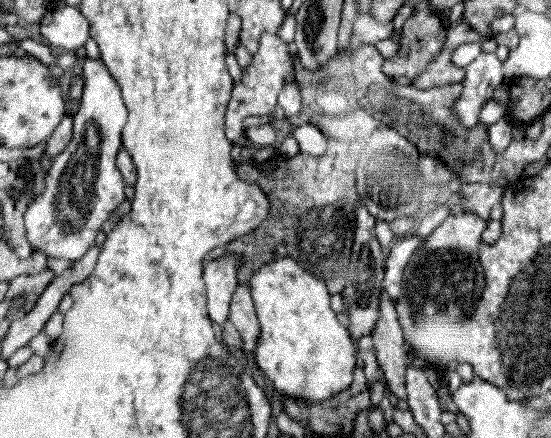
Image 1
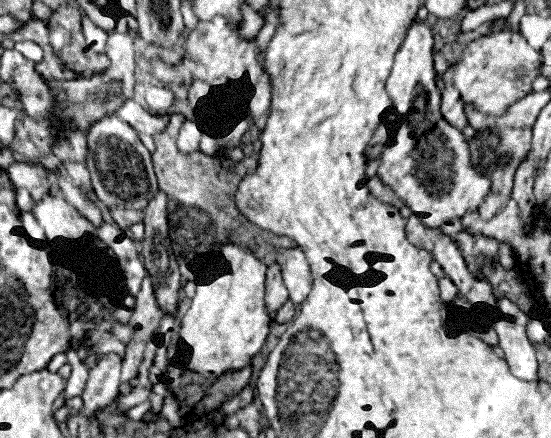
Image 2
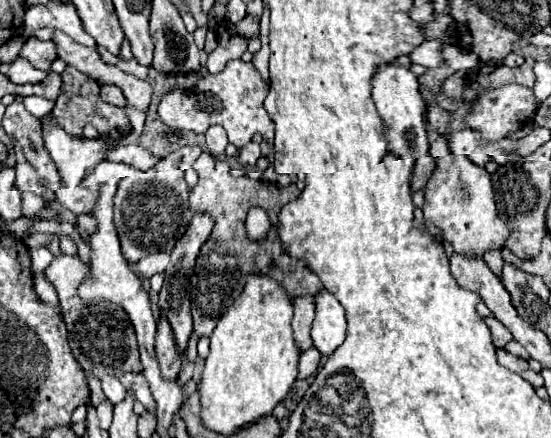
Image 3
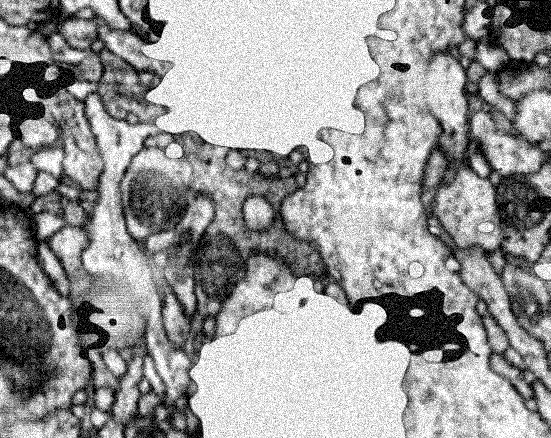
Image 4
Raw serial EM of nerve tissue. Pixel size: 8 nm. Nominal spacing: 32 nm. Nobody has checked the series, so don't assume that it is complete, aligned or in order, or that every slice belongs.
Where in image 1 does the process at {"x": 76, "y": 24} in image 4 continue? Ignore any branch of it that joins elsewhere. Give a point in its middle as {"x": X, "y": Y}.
{"x": 479, "y": 12}

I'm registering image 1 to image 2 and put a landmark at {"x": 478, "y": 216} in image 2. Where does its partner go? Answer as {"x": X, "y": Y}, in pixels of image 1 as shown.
{"x": 33, "y": 250}

